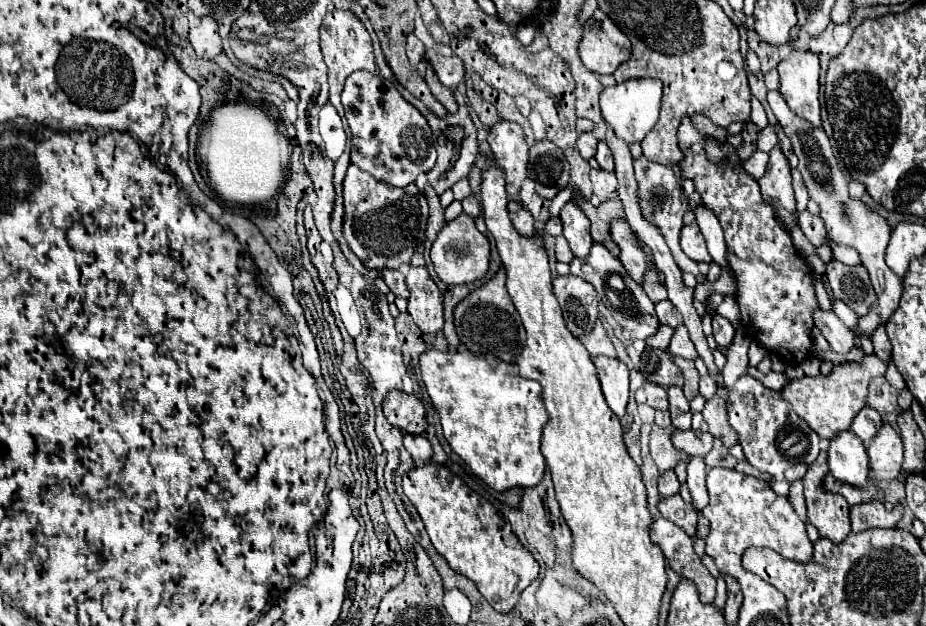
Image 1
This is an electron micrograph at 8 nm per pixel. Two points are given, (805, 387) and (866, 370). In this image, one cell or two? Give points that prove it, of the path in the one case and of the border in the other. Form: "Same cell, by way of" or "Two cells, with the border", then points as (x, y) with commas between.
Same cell, by way of (826, 382)

